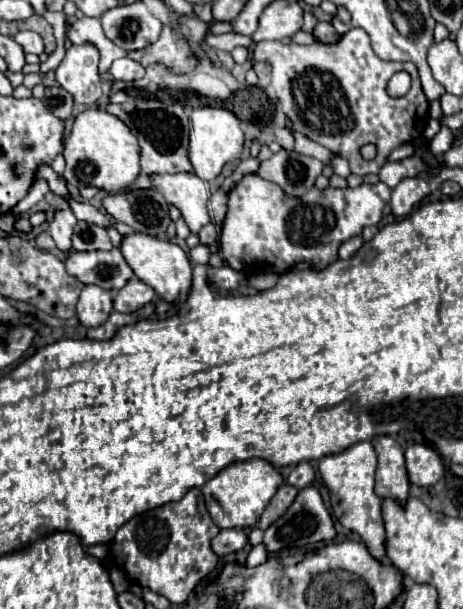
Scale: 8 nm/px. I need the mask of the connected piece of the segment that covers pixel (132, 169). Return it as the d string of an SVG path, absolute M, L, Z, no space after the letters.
M88 108L74 118L72 130L64 140L64 180L70 186L96 186L106 192L118 192L140 174L140 146L128 126L102 108Z

